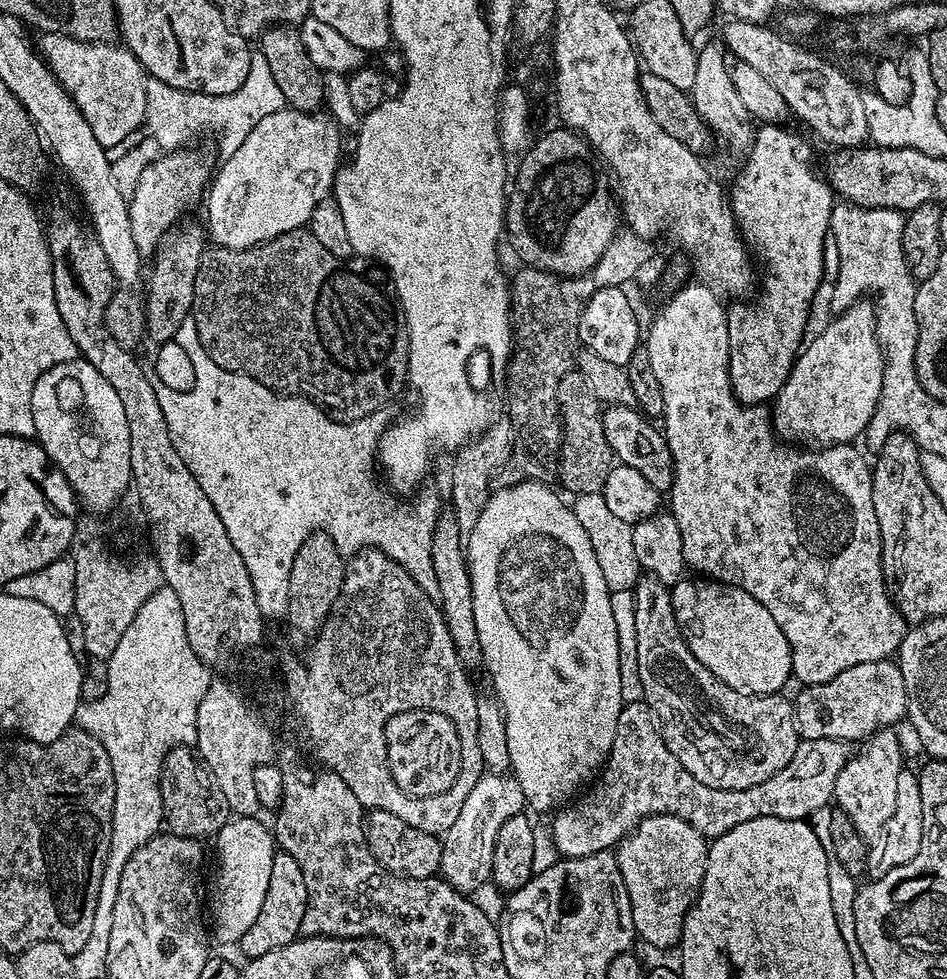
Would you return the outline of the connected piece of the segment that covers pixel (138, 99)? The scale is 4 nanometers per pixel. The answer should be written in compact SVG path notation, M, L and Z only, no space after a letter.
M45 32L39 38L39 55L68 92L69 99L75 101L86 122L90 122L94 138L105 150L113 150L127 136L145 127L147 77L132 52L112 42L86 44L58 32Z

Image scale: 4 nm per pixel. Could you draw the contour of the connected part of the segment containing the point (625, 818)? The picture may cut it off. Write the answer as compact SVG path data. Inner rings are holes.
M636 700L633 704L625 704L618 714L618 730L614 730L614 746L594 783L583 795L573 799L551 817L552 844L564 858L606 852L615 849L616 845L628 833L633 832L647 816L658 814L674 814L690 822L690 826L694 826L694 830L698 830L698 834L702 834L705 838L726 834L726 830L734 830L734 826L742 826L742 822L750 822L754 818L769 816L787 820L808 820L820 807L833 803L832 791L838 774L853 755L853 745L846 741L826 738L801 739L794 758L790 758L790 762L782 766L778 774L766 778L766 782L758 782L758 786L750 786L746 790L718 790L714 786L702 786L702 782L698 782L698 778L694 778L694 774L690 774L690 770L686 770L686 766L682 766L682 762L674 758L674 754L670 754L664 735L653 717L652 709L644 700Z

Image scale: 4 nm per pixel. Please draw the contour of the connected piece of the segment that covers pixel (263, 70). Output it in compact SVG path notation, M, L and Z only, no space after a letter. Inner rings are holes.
M254 58L250 62L250 71L246 74L246 79L242 86L233 94L212 95L210 98L194 98L192 102L186 102L192 112L192 116L200 122L210 122L210 130L218 132L220 140L218 148L220 158L228 159L230 154L234 154L242 142L246 140L246 135L250 134L263 118L269 114L274 114L282 107L285 107L285 101L277 86L274 77L270 71L269 65L265 60Z

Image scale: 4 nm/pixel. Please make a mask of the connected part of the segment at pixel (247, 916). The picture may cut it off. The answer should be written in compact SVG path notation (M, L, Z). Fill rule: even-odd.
M235 817L218 831L214 843L218 850L216 866L206 900L210 902L210 932L222 944L237 945L258 918L276 853L275 837L257 817Z

